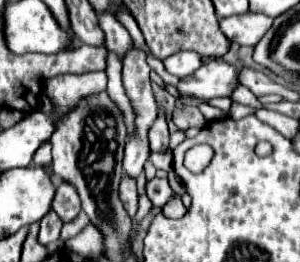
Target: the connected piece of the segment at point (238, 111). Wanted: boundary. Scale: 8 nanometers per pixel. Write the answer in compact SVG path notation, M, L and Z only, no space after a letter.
M232 102L232 108L230 108L228 116L230 116L230 118L234 118L234 120L238 120L238 118L250 116L250 114L254 114L254 112L256 112L256 108L252 108L252 106L244 106L244 104Z

